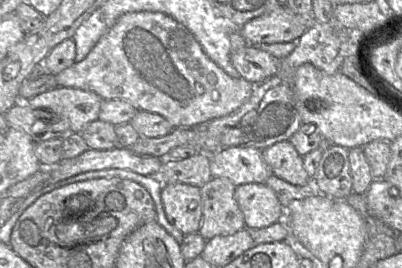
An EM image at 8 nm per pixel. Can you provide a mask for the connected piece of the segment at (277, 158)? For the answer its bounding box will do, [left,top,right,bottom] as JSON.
[261,141,310,185]

